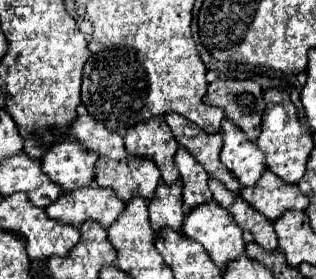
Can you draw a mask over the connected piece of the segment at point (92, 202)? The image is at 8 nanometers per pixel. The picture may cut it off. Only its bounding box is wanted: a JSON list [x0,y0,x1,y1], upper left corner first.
[46,184,126,228]

